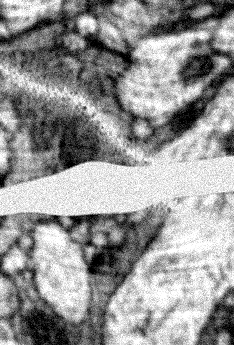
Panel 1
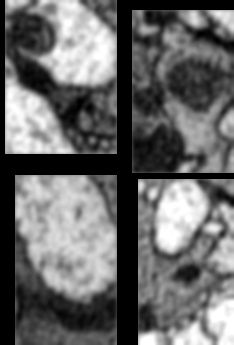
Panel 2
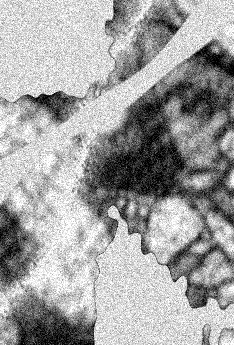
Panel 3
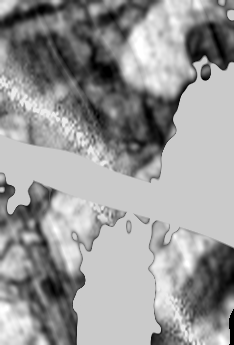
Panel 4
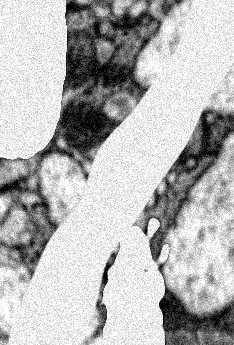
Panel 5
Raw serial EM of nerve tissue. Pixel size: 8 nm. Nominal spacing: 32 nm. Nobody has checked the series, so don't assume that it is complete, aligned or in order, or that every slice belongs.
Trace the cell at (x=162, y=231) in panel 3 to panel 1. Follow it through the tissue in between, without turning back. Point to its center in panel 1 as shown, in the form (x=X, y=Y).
(x=62, y=277)

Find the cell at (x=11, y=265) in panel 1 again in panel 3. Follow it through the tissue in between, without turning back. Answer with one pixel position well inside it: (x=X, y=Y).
(x=199, y=247)

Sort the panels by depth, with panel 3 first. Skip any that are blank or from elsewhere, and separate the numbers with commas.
3, 2, 4, 5, 1

